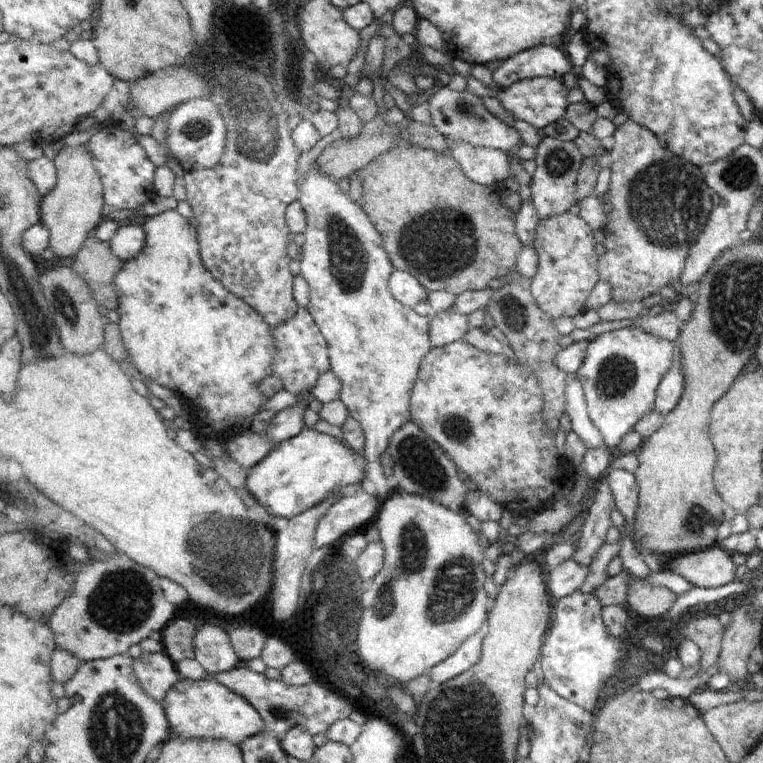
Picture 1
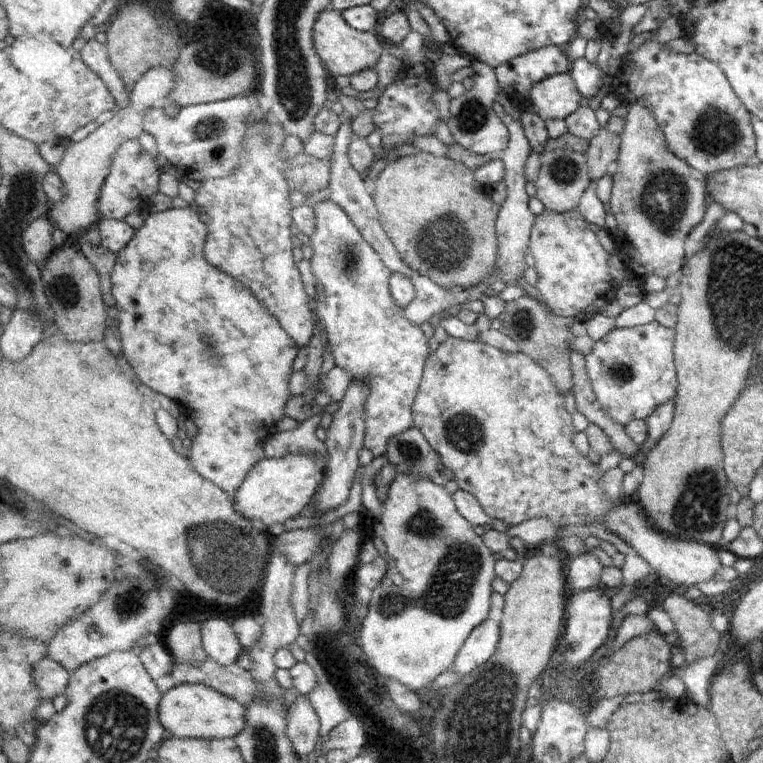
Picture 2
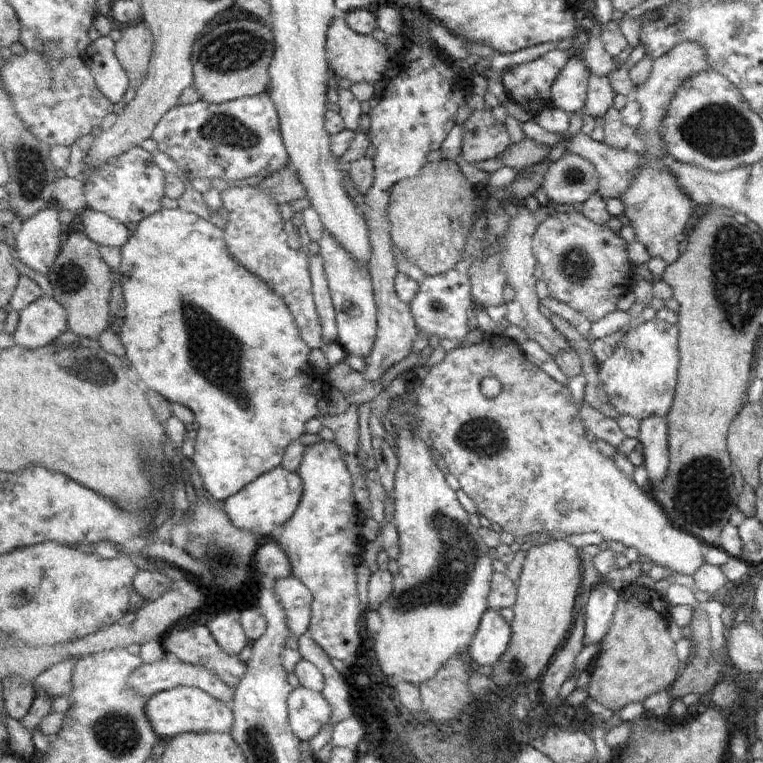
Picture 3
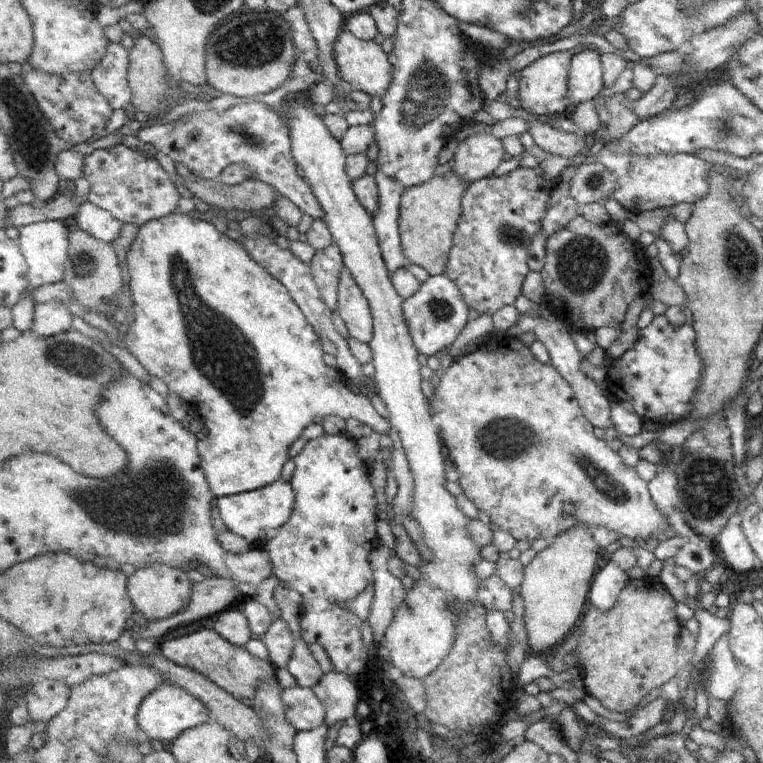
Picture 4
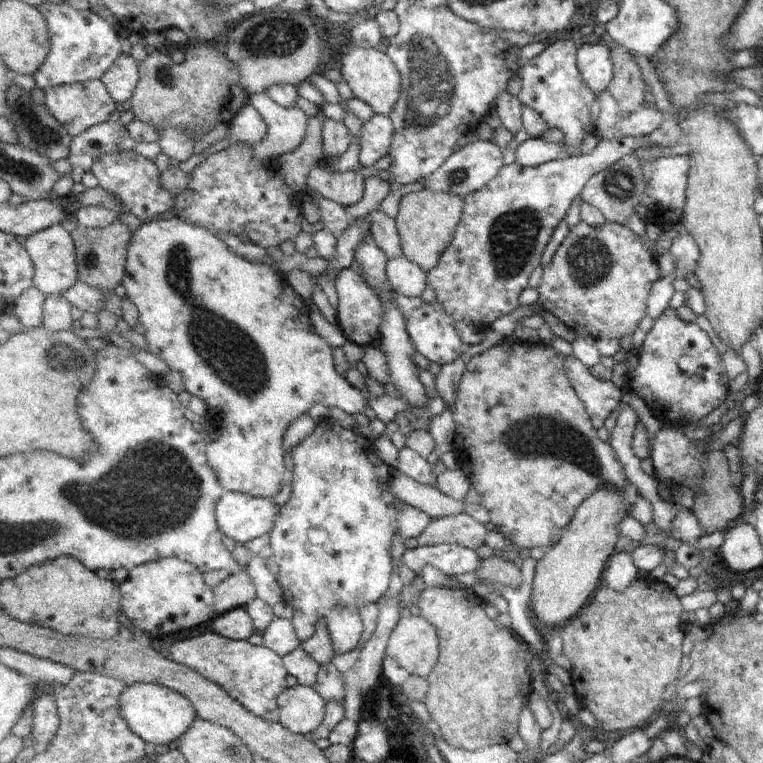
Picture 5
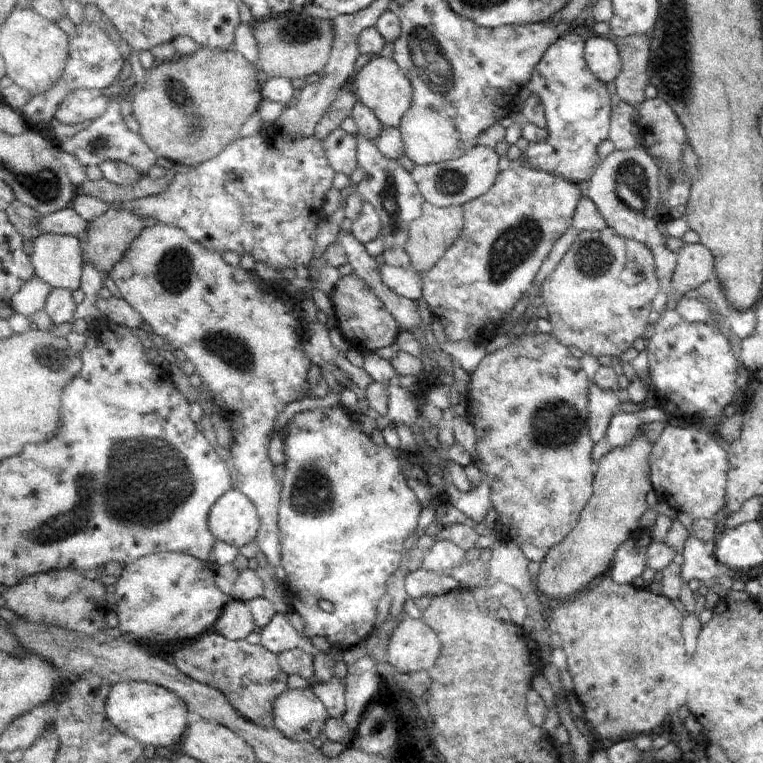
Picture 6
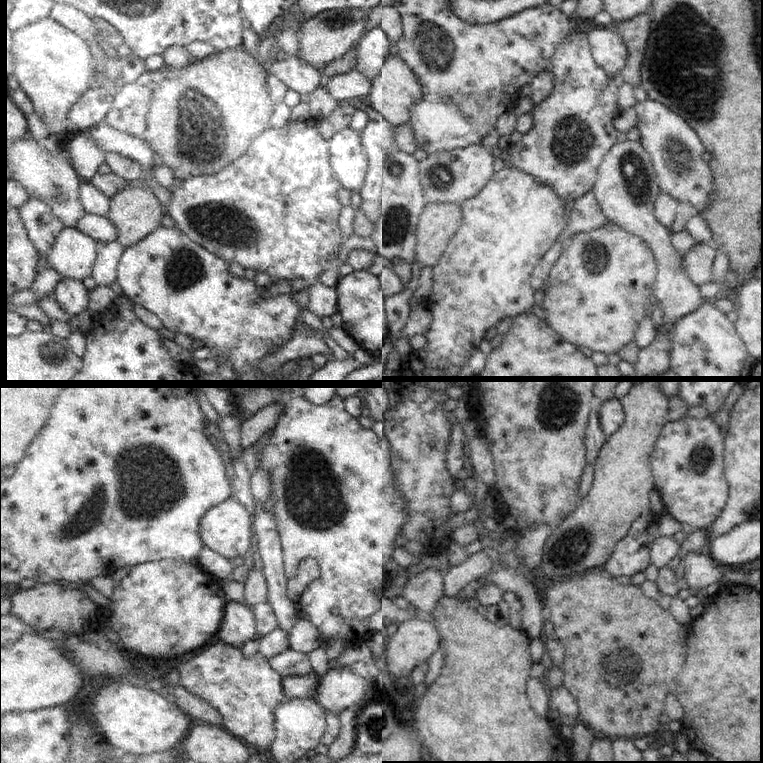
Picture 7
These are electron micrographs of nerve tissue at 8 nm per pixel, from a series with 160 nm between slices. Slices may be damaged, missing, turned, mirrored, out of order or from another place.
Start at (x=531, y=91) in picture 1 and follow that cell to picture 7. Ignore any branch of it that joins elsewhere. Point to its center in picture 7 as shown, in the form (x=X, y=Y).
(x=611, y=51)

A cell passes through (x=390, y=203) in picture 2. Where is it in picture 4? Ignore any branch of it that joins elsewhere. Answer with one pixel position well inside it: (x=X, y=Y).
(x=430, y=215)

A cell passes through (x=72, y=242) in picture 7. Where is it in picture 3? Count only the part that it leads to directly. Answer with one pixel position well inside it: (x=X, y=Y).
(x=41, y=241)

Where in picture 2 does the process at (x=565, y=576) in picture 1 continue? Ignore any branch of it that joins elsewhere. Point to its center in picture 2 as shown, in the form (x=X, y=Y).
(x=584, y=571)

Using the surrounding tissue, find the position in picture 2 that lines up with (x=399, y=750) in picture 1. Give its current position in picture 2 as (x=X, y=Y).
(x=399, y=750)

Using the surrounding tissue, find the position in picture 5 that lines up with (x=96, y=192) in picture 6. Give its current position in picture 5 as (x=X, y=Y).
(x=96, y=192)

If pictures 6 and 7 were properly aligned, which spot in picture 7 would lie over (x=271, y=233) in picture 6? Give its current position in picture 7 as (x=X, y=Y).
(x=278, y=231)

